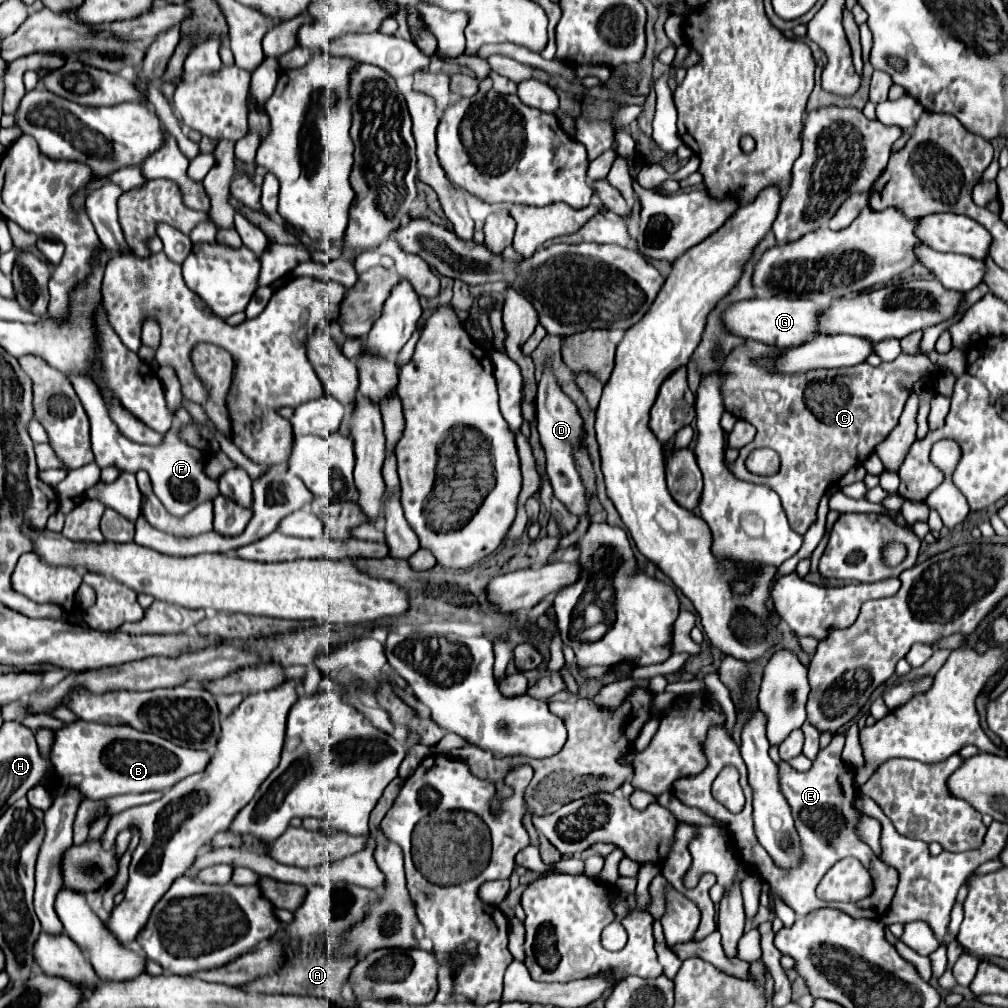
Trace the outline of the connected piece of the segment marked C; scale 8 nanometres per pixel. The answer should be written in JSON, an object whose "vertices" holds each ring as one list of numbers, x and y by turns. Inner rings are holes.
{"vertices":[[752,340,734,348,722,364,720,378,724,408,736,418,748,420,758,430,754,440,740,448,736,461,726,461,726,466,740,480,772,488,782,500,790,528,802,536,816,522,816,510,822,494,836,484,848,468,862,464,874,452,876,444,896,428,902,408,910,396,912,382,931,376,938,394,952,396,956,378,923,354,900,354,896,360,882,362,876,368,864,362,852,368,810,370,802,374,770,374,756,366,758,358,778,352,780,350,776,346],[766,392,776,392,778,398,768,400,764,398],[764,446,776,450,782,460,780,472,772,478,756,476,744,466,746,456,754,448]]}

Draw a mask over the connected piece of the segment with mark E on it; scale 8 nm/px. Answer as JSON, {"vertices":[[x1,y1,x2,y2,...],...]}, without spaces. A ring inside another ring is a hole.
{"vertices":[[726,724,722,726,712,726,706,742,704,742,704,754,708,760,708,766,704,768,704,772,700,772,700,776,688,776,688,778,680,778,676,780,676,784,672,786,672,794,690,808,698,808,702,810,706,816,714,818,716,822,722,824,722,828,726,830,726,834,730,836,730,844,736,846,736,856,738,860,748,868,750,874,760,876,764,882,768,882,778,894,782,894,782,898,786,898,786,904,796,912,796,916,806,916,808,912,820,910,820,908,838,908,846,914,850,914,852,918,880,918,888,906,890,900,896,892,896,884,898,884,898,876,896,876,896,868,882,864,880,860,876,860,874,852,870,850,870,846,866,846,864,842,860,842,854,834,854,824,858,818,858,810,852,806,852,800,856,796,856,784,854,784,854,772,852,768,848,768,842,760,840,760,840,752,844,748,844,734,836,734,832,738,832,742,822,748,818,752,818,756,812,760,812,768,806,772,796,772,794,768,790,768,788,762,778,762,778,776,780,776,780,790,792,810,794,816,794,824,800,836,800,844,804,850,802,862,796,868,786,868,780,874,780,868,772,862,772,858,764,852,764,848,752,840,750,836,750,814,752,814,752,788,748,784,748,774,746,774,746,766,742,762,738,744,730,738],[724,766,734,766,740,772,740,786,746,794,746,806,742,812,732,814,728,812,714,796,712,796,712,782,714,778,720,774,720,770],[852,856,856,860,862,862,862,866,870,872,872,876,872,884,874,890,868,898,858,900,858,902,822,902,816,898,816,886,822,880,822,876,826,874,828,868,832,868,838,860]]}

